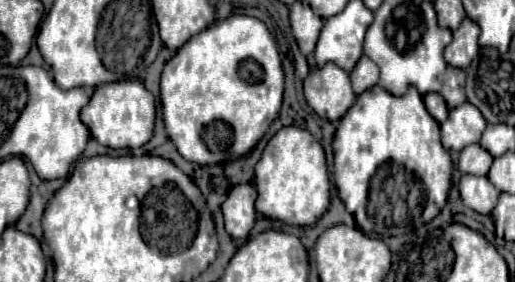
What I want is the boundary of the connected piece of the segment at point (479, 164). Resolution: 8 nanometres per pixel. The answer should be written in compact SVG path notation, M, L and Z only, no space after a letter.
M469 144L469 148L461 150L459 170L463 174L487 176L489 168L491 168L491 162L493 162L493 156L489 156L489 152L485 152L479 144Z

